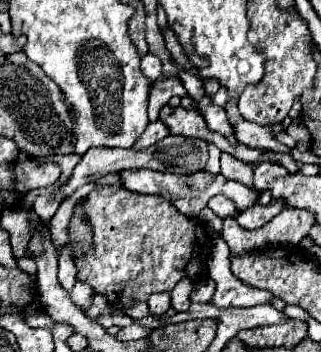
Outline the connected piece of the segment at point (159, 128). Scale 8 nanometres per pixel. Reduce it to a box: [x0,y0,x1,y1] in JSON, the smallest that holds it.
[134,119,170,149]

